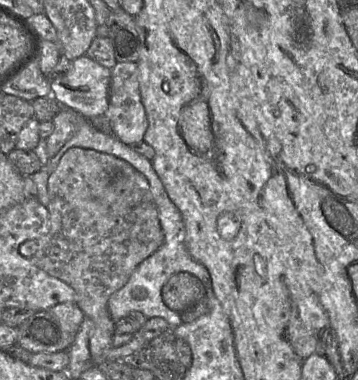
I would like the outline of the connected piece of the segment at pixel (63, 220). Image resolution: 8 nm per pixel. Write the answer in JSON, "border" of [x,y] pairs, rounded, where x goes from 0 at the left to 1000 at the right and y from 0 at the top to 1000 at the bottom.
{"border":[[[198,389],[134,468],[140,605],[106,629],[56,642],[53,666],[131,721],[168,734],[209,768],[209,797],[260,847],[254,942],[313,913],[318,842],[302,816],[307,779],[338,761],[366,721],[458,637],[441,553],[411,468],[355,424],[257,392]]]}

